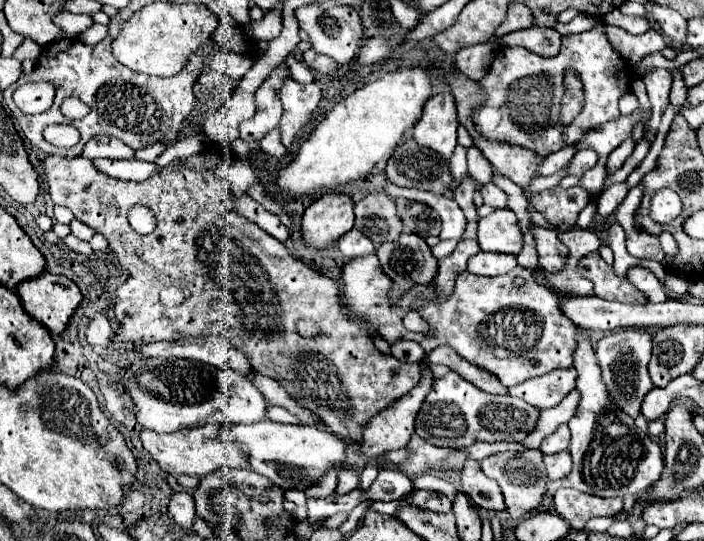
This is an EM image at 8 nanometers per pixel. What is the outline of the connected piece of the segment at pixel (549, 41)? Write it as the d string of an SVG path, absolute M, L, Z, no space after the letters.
M528 27L520 31L512 31L504 35L502 39L504 47L524 47L532 53L538 53L542 57L554 57L560 51L562 35L552 27Z

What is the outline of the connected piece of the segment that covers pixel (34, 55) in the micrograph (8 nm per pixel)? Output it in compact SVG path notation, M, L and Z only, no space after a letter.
M24 39L24 43L18 47L18 51L14 53L14 57L18 61L24 61L24 59L38 59L38 55L42 53L42 47L38 43L34 43L32 39Z

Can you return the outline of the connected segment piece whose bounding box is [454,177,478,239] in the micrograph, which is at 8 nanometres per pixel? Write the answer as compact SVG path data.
M464 177L464 181L456 187L454 191L454 199L456 203L462 207L466 219L468 219L468 227L466 227L466 233L462 239L472 239L476 237L476 223L478 223L478 215L476 215L476 207L474 207L474 191L478 189L478 183L472 179L472 177Z

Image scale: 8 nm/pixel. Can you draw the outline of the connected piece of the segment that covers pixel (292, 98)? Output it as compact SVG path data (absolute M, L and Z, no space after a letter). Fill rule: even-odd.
M288 73L288 79L284 79L282 87L278 89L278 97L280 97L284 109L280 120L282 143L286 147L290 147L294 137L298 135L298 131L308 123L312 111L318 107L322 91L320 91L318 83L302 85L302 83L294 81L292 75Z

